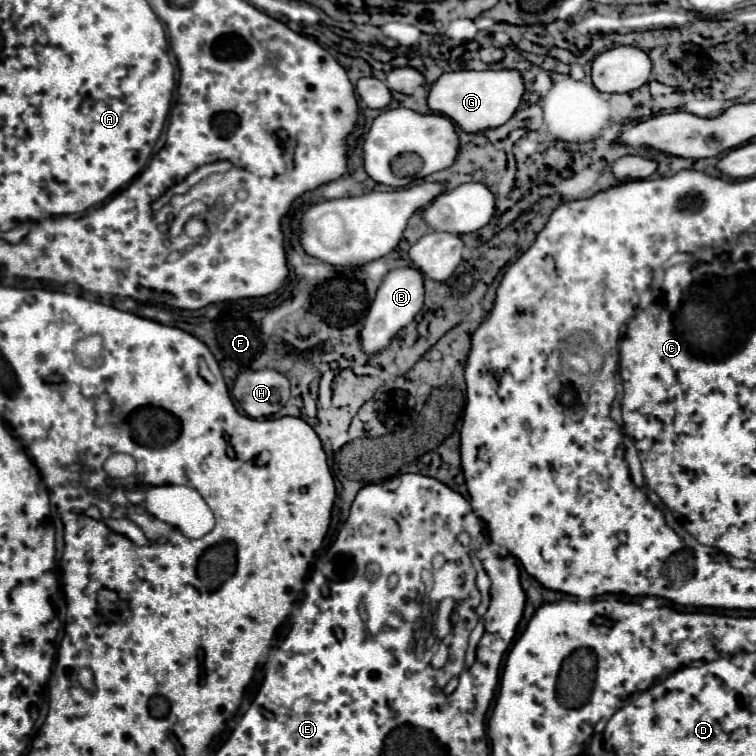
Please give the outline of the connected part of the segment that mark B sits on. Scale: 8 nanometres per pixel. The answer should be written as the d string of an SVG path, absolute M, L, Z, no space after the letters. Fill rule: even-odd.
M402 267L402 269L390 271L384 277L384 281L368 309L364 327L360 329L362 351L368 355L378 355L380 351L388 349L392 337L400 329L404 329L416 317L416 313L422 309L422 301L424 301L424 283L422 283L422 273L418 273L418 269Z

